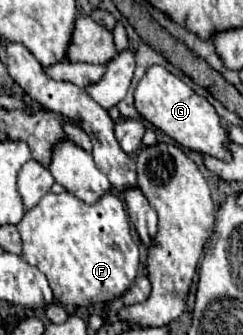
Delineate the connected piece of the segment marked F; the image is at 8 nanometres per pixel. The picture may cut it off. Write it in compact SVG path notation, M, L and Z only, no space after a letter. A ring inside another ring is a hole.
M49 192L41 198L41 202L35 208L25 212L23 220L17 224L17 230L23 238L21 256L47 276L55 300L59 300L65 306L91 306L121 298L131 288L137 276L139 248L133 242L125 208L121 200L111 192L91 206L81 202L69 192L61 192L61 194Z

